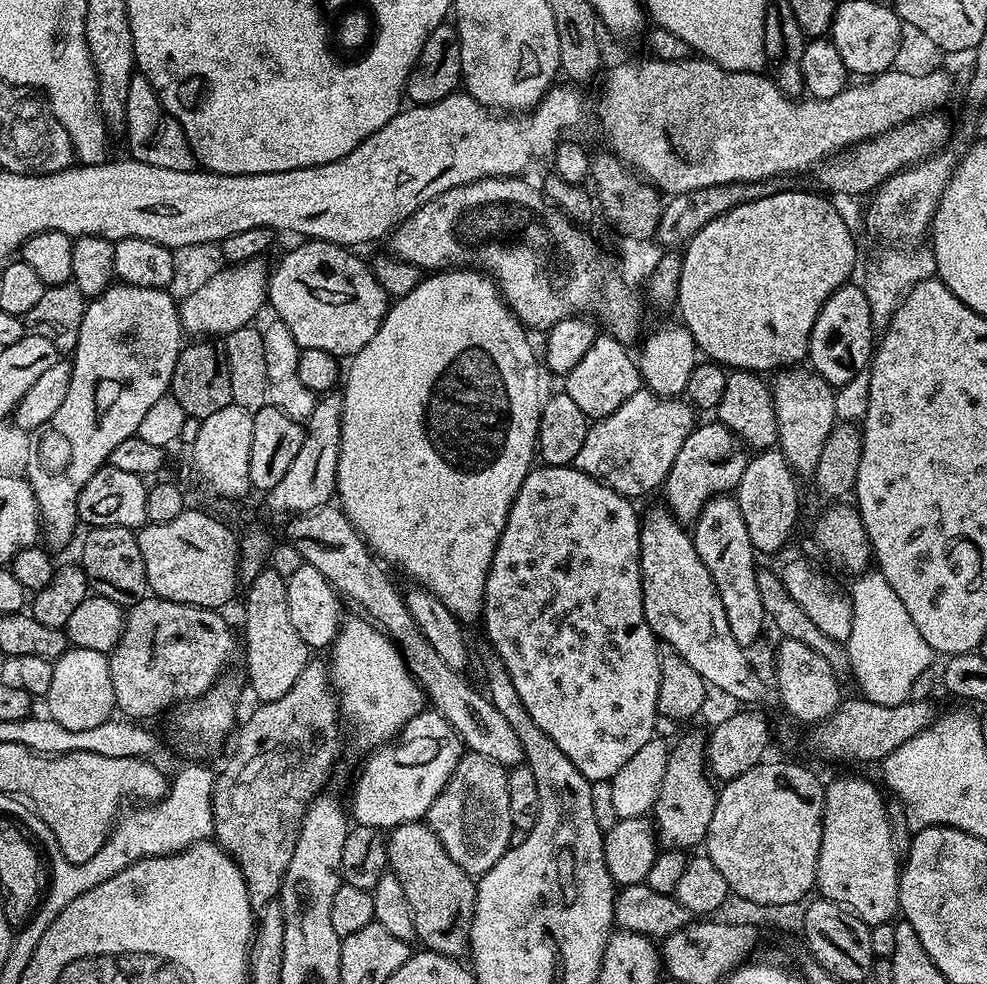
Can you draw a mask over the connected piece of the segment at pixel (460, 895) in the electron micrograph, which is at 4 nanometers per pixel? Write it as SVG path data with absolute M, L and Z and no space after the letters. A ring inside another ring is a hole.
M411 820L391 829L388 842L388 868L391 875L402 882L406 902L410 902L410 914L414 914L415 939L421 940L430 952L453 958L466 952L468 925L472 911L476 909L476 880L469 876L458 862L446 854L442 842L433 834L427 823Z

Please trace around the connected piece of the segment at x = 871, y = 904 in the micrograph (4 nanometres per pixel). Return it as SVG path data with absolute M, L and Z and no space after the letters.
M840 776L837 780L827 781L824 790L824 825L822 826L822 842L820 843L820 853L818 854L818 870L816 871L816 883L818 892L825 900L832 900L835 904L843 904L866 925L886 924L893 919L892 915L897 915L900 906L900 874L898 867L898 857L894 850L894 842L890 842L890 822L886 818L885 793L875 788L868 780L863 780L860 776Z

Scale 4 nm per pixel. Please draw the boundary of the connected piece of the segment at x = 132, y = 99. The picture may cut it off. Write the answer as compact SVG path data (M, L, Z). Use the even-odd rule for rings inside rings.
M133 74L130 78L130 90L126 90L123 135L128 136L128 148L132 151L129 153L133 160L141 160L150 166L162 166L162 170L179 172L191 172L197 167L196 155L188 144L182 126L162 106L150 82L139 74Z

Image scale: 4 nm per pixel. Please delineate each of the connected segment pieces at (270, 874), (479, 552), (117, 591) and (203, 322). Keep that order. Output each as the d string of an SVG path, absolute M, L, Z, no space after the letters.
M309 662L306 670L302 670L302 674L298 674L294 686L290 686L290 690L286 690L286 694L282 694L282 698L265 704L257 703L255 707L256 709L249 714L248 721L245 724L243 721L235 733L236 749L233 750L232 757L229 758L224 772L222 770L216 772L216 785L212 791L212 831L215 843L219 844L221 848L225 848L242 870L242 878L246 882L246 890L253 909L263 910L267 904L273 903L279 897L284 875L290 866L290 858L294 858L294 846L298 842L298 830L302 826L302 818L306 818L306 810L312 805L312 799L325 791L324 783L327 782L328 775L331 774L332 767L335 766L336 759L340 756L340 728L342 732L342 724L338 719L338 701L335 695L330 694L328 669L323 663Z
M453 268L451 270L436 270L431 274L425 275L423 280L410 294L397 299L391 305L386 314L386 318L382 322L382 326L378 326L378 334L374 334L374 338L370 338L370 342L366 342L366 346L362 346L362 350L358 350L356 355L351 357L349 366L346 368L346 375L342 380L342 395L344 397L344 405L342 406L342 418L340 419L340 449L338 450L338 472L336 474L336 496L338 497L338 507L341 508L346 514L346 518L356 527L360 532L360 537L364 540L365 544L372 549L373 553L385 565L391 566L393 564L396 568L401 568L408 576L413 576L416 579L415 583L419 587L427 588L434 593L450 610L453 615L461 622L467 620L481 619L482 613L486 608L486 595L484 596L484 587L487 589L490 584L490 573L492 571L492 559L496 553L496 544L500 541L502 530L508 521L508 515L512 509L514 498L518 494L518 490L522 486L522 482L526 479L529 472L534 467L534 457L537 455L538 449L536 446L536 435L540 429L540 410L542 407L542 395L540 396L540 368L538 363L538 352L532 349L532 344L528 341L530 336L529 329L525 328L523 324L517 320L515 314L510 311L507 304L504 302L503 296L500 294L499 288L496 286L495 280L491 276L485 274L480 270L473 270L471 268Z
M122 526L89 527L80 565L91 589L99 596L110 598L115 604L131 606L147 595L148 579L145 576L145 562L133 529Z
M257 258L247 260L245 264L225 267L218 271L204 286L190 294L188 297L179 301L180 326L185 333L188 332L192 338L223 338L228 333L247 328L253 323L252 320L260 312L260 307L265 307L268 294L268 278L270 275L269 265L264 265L263 259Z

